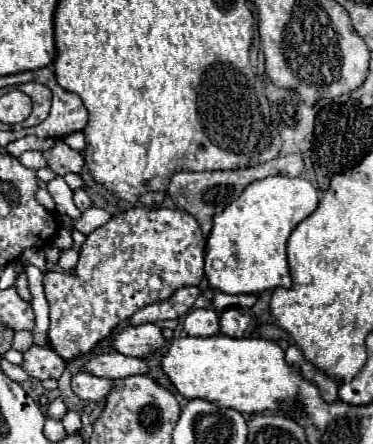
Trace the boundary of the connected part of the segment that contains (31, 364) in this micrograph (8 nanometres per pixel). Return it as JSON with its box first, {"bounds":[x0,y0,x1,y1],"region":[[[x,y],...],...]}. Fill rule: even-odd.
{"bounds":[21,345,67,379],"region":[[[32,345],[29,351],[23,353],[23,357],[25,361],[21,366],[35,379],[59,379],[67,365],[53,349],[39,345]]]}

